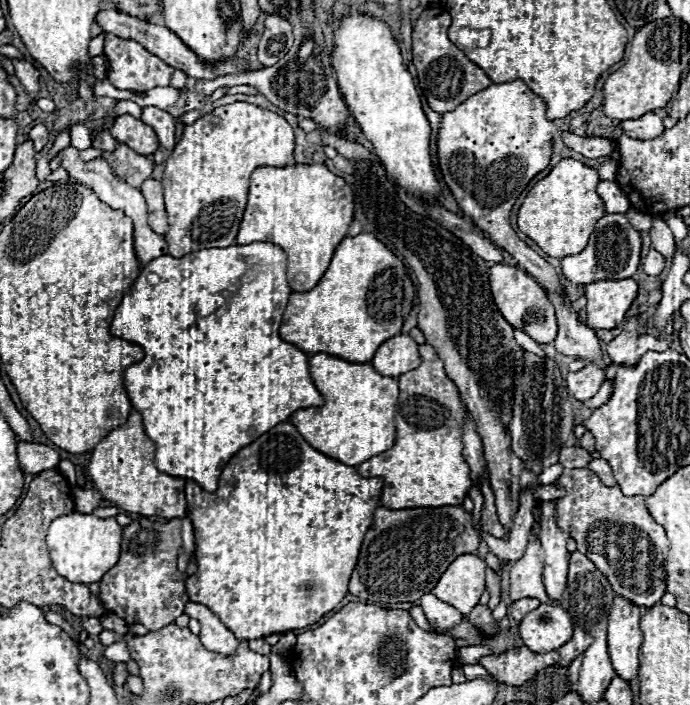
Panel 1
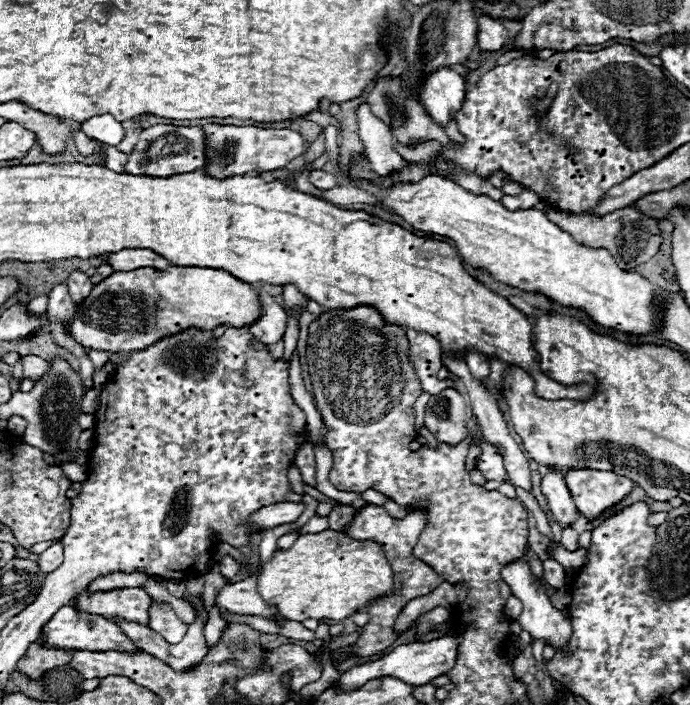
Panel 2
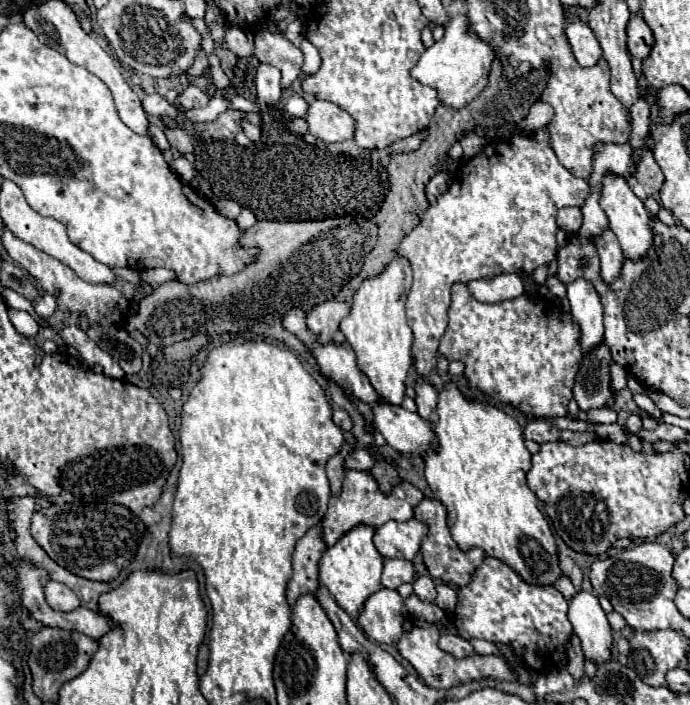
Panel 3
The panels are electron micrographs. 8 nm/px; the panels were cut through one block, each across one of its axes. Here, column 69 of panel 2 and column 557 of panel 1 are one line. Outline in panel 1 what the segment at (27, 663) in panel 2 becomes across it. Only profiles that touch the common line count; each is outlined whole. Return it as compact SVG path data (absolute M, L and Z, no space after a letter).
M526 646L512 648L500 656L480 658L480 664L490 672L490 676L494 676L498 682L512 684L512 686L520 686L532 680L532 676L536 676L540 670L556 662L558 662L558 652L536 654Z

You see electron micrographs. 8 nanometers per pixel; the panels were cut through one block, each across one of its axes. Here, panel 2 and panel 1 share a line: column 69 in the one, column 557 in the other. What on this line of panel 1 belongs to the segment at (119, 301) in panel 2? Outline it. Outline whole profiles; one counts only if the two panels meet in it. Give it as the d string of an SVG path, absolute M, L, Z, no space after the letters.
M494 264L490 268L490 292L492 292L496 306L500 308L502 316L514 328L526 332L532 340L536 340L540 344L554 342L554 338L558 334L554 306L550 304L546 292L534 282L534 278L530 278L528 274L524 274L518 268L512 268L512 266L506 266L506 264Z

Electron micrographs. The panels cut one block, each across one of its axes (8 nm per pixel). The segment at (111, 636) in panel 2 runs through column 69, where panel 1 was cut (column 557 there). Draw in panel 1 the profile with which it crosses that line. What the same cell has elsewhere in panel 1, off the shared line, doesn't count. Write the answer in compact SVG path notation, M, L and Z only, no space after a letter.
M540 604L518 622L518 636L532 652L546 654L572 638L572 620L560 606Z

